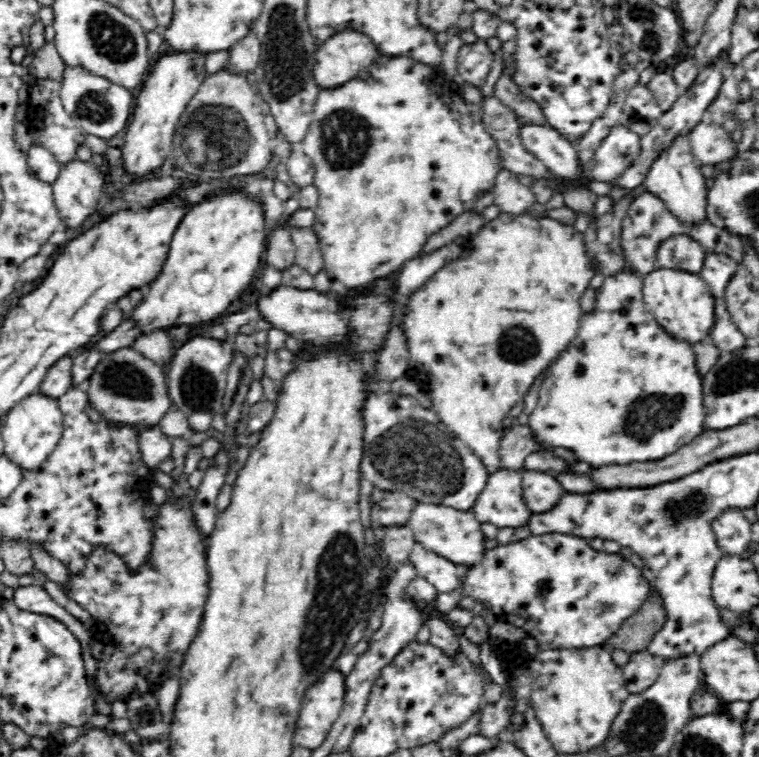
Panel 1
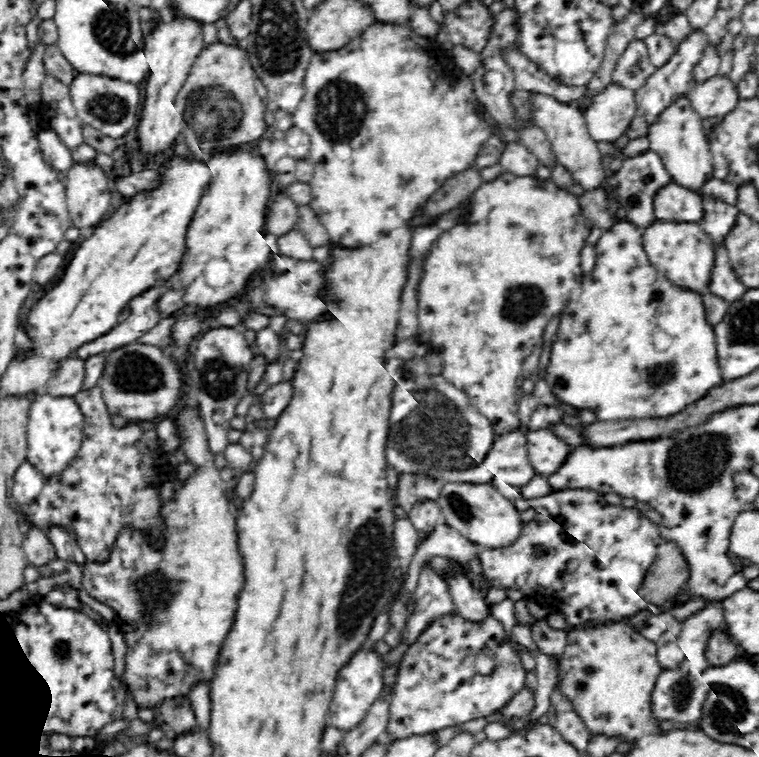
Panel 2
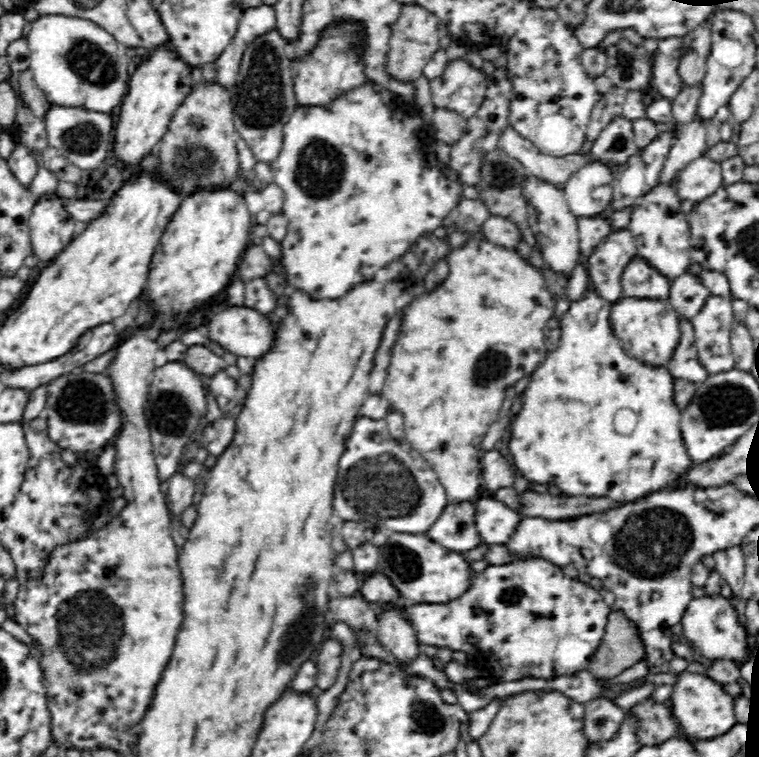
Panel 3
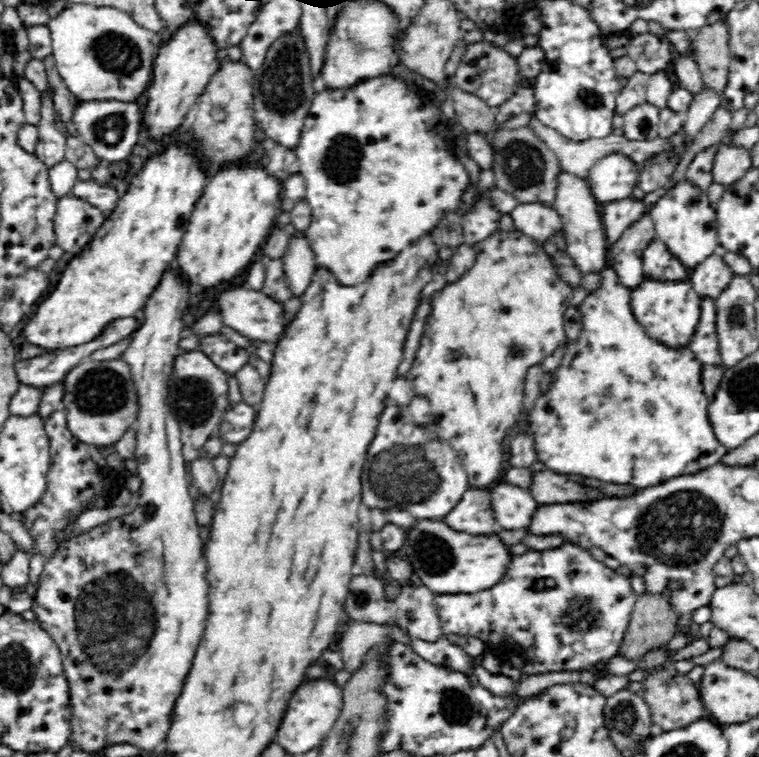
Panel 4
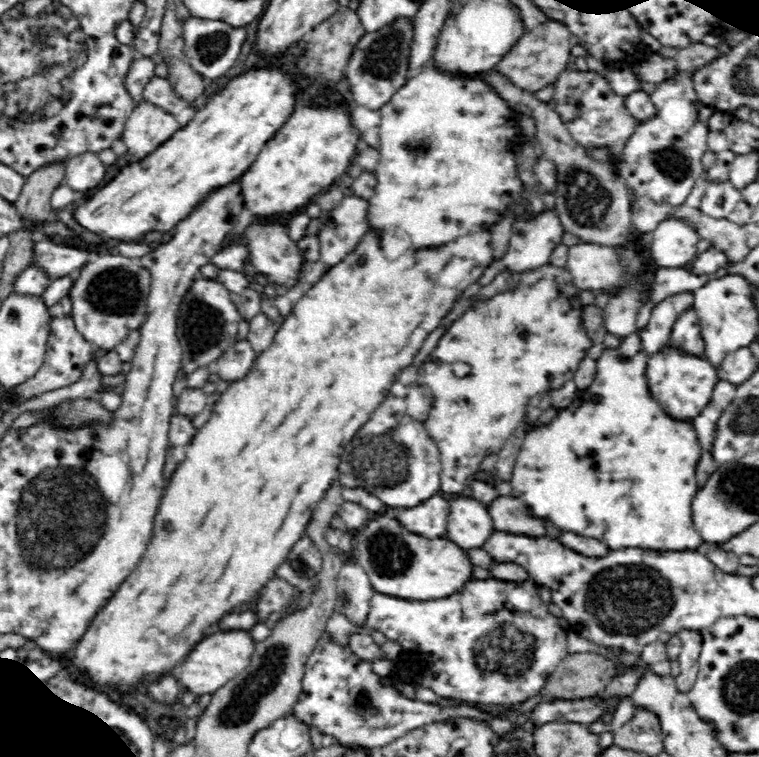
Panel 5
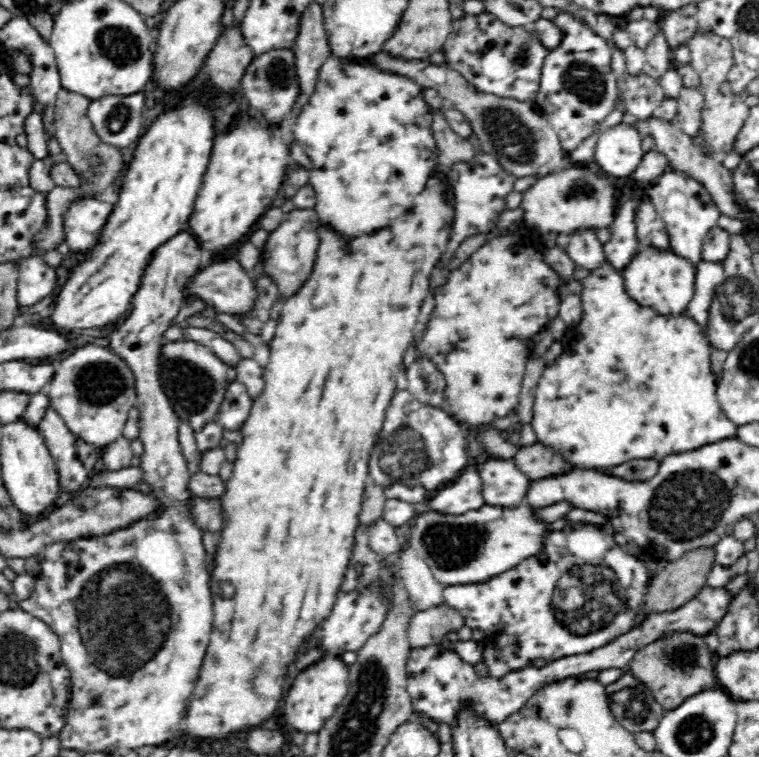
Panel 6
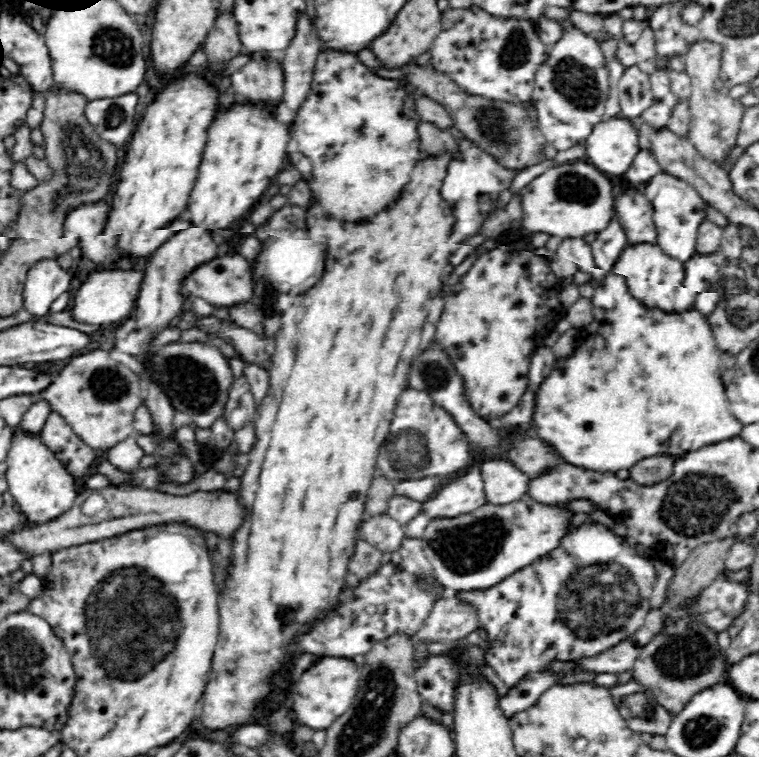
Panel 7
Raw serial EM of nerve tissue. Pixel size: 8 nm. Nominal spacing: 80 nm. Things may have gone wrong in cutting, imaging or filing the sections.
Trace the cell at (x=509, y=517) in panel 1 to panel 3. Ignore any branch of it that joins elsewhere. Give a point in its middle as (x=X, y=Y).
(x=456, y=531)

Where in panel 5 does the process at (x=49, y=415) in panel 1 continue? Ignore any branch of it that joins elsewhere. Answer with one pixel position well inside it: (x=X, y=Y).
(x=21, y=328)

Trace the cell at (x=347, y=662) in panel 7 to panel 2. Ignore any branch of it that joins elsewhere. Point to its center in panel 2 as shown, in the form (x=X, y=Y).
(x=359, y=685)

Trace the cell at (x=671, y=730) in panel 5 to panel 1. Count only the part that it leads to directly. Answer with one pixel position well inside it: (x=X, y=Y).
(x=736, y=586)

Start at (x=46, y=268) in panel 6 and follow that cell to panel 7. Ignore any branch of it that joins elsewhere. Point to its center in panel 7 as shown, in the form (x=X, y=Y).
(x=46, y=280)

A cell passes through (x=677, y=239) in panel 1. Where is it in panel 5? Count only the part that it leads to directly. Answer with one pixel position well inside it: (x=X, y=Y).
(x=686, y=337)

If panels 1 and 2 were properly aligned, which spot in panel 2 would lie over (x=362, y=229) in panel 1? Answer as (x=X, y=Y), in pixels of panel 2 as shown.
(x=363, y=198)

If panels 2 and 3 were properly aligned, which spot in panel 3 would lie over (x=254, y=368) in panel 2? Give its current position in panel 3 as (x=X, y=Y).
(x=205, y=404)

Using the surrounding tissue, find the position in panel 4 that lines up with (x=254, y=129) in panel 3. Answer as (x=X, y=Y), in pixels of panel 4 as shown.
(x=277, y=118)

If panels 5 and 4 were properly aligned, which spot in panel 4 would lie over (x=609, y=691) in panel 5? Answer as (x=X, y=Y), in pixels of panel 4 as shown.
(x=689, y=621)

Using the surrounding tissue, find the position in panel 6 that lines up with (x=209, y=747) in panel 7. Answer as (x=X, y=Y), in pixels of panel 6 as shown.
(x=201, y=746)

